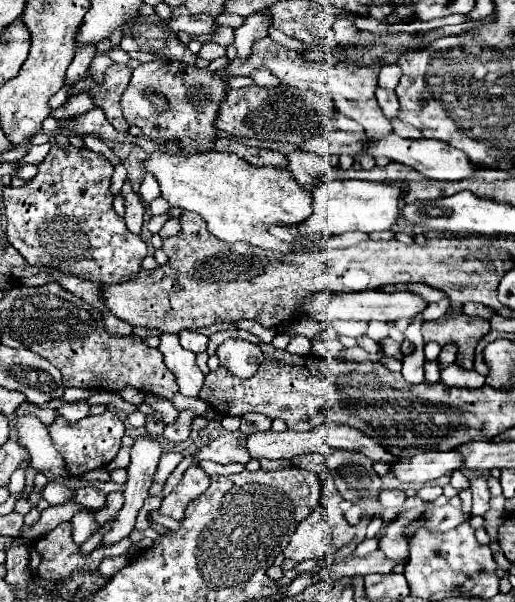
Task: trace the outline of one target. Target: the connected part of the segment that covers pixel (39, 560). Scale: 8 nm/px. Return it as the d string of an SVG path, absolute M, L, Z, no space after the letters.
M62 522L58 524L52 532L44 534L42 538L38 538L32 544L32 556L30 556L30 566L32 566L32 576L48 580L48 582L58 582L58 580L66 580L68 576L72 576L72 572L96 572L100 562L104 558L112 558L112 556L126 555L132 542L129 536L124 537L120 542L110 544L110 546L101 545L90 554L82 554L80 552L80 544L76 544L72 540L72 522Z

